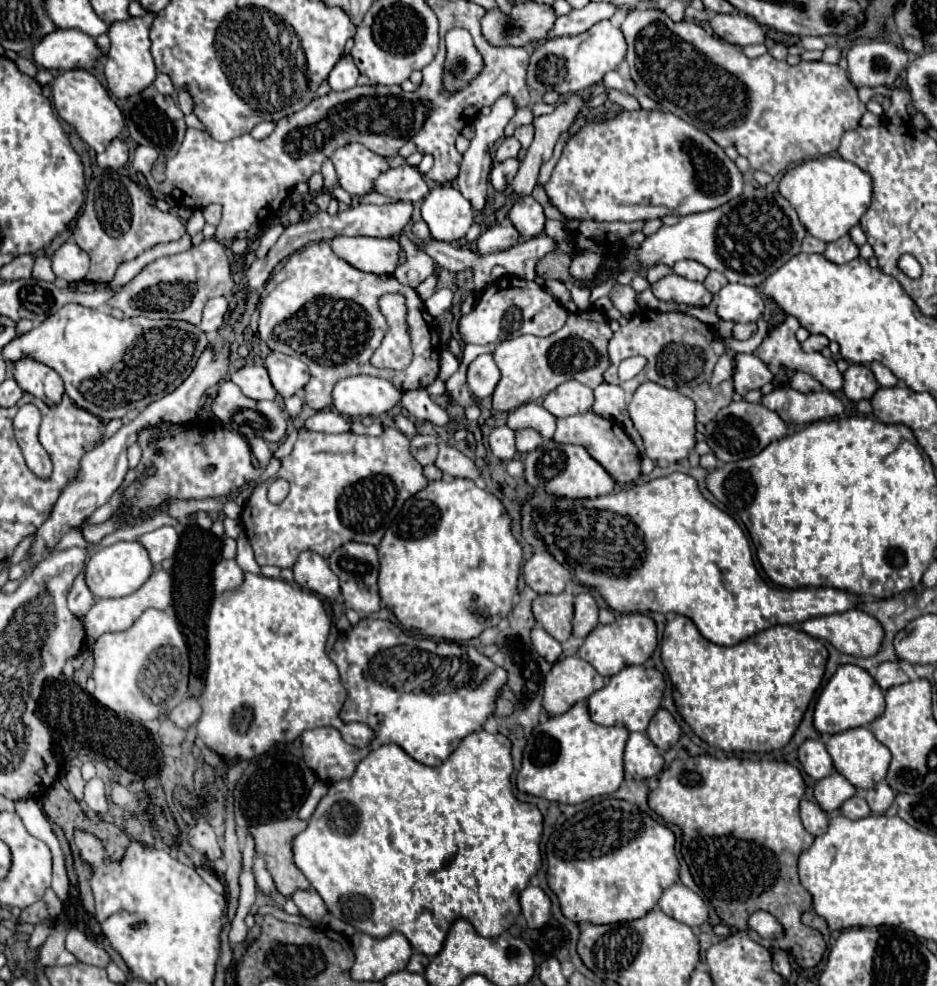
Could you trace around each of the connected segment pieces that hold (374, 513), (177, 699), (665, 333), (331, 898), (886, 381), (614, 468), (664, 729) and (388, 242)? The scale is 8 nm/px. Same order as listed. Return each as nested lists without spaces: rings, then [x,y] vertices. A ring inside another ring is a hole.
[[[385,425],[383,435],[379,437],[353,435],[351,431],[341,435],[329,435],[329,433],[311,433],[311,431],[299,429],[299,437],[293,447],[293,453],[281,461],[281,469],[275,475],[275,477],[287,479],[291,485],[285,501],[277,505],[269,503],[267,487],[261,485],[253,491],[251,499],[243,507],[243,517],[251,533],[249,541],[255,551],[257,563],[261,567],[263,565],[275,565],[279,569],[293,567],[299,553],[307,549],[327,559],[335,549],[339,549],[347,541],[369,543],[377,547],[387,527],[401,511],[403,503],[415,493],[419,493],[421,489],[425,489],[425,485],[429,483],[423,475],[423,467],[411,455],[409,445],[411,445],[409,437],[391,425]]]
[[[147,609],[125,633],[105,633],[95,641],[93,697],[115,713],[129,713],[141,721],[157,719],[177,707],[187,695],[189,655],[173,609]]]
[[[639,311],[629,319],[627,325],[623,325],[617,333],[613,333],[609,341],[609,369],[603,373],[605,383],[621,385],[631,397],[635,389],[645,383],[653,381],[659,385],[665,385],[669,389],[677,389],[679,393],[687,395],[689,399],[695,401],[697,405],[697,417],[699,421],[709,421],[713,419],[721,407],[729,405],[733,387],[731,383],[721,383],[717,387],[711,385],[711,375],[717,359],[725,353],[725,345],[721,337],[703,321],[693,319],[685,313],[659,313],[659,311]],[[633,355],[643,355],[647,359],[645,369],[637,375],[637,379],[631,381],[619,381],[617,379],[617,367],[623,359],[633,357]]]
[[[477,731],[471,733],[461,741],[461,745],[451,753],[449,761],[445,761],[439,767],[423,765],[415,759],[411,759],[405,749],[401,749],[395,743],[381,745],[379,749],[371,751],[357,767],[355,775],[351,779],[343,779],[339,783],[329,785],[329,793],[321,799],[317,805],[313,817],[309,819],[309,825],[303,833],[299,833],[293,841],[293,861],[303,871],[303,875],[309,879],[313,889],[321,895],[325,901],[329,913],[333,913],[339,919],[345,919],[355,929],[369,933],[371,937],[387,937],[389,933],[403,933],[415,951],[425,953],[429,957],[437,955],[441,951],[441,945],[447,937],[447,931],[451,923],[459,917],[467,919],[477,933],[483,937],[499,937],[503,931],[507,931],[517,915],[521,913],[519,905],[519,893],[529,885],[529,879],[539,871],[541,867],[541,851],[539,841],[543,833],[543,815],[533,803],[523,803],[513,795],[511,789],[511,773],[513,773],[513,759],[511,759],[511,741],[501,733],[487,733]]]
[[[877,361],[871,363],[871,371],[873,371],[873,375],[875,375],[875,379],[881,387],[893,387],[893,385],[899,383],[897,377],[883,363],[877,363]]]
[[[593,411],[557,419],[557,433],[553,439],[557,443],[583,445],[589,451],[589,455],[599,465],[603,465],[603,469],[621,487],[631,487],[633,483],[637,483],[641,479],[641,453],[639,453],[639,449],[635,449],[635,443],[631,441],[631,437],[623,429],[619,429],[619,425],[611,419],[603,419],[603,417],[595,415]]]
[[[659,709],[653,717],[653,721],[649,723],[647,735],[657,745],[659,751],[667,751],[679,741],[681,727],[677,725],[677,721],[673,719],[673,715],[667,709]]]
[[[335,237],[331,248],[337,257],[365,273],[393,273],[399,259],[399,243],[395,239],[373,237]]]

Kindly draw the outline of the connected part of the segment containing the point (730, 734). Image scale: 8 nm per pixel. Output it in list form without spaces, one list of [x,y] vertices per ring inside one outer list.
[[[673,615],[663,633],[661,659],[673,683],[677,712],[705,743],[723,751],[765,753],[783,749],[797,731],[815,691],[821,685],[827,649],[821,639],[815,639],[791,625],[775,625],[749,637],[747,641],[741,641],[735,647],[721,647],[707,641],[691,619]]]

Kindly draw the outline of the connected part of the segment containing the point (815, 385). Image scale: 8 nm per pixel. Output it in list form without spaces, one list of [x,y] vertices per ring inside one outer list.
[[[795,373],[791,379],[791,387],[801,391],[801,393],[815,393],[815,391],[823,391],[823,385],[819,381],[815,381],[811,375],[807,373]]]

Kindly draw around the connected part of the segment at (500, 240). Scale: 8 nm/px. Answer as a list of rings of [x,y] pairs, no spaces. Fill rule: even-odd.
[[[501,223],[501,225],[495,225],[495,227],[491,227],[479,235],[477,253],[489,255],[489,253],[505,251],[517,243],[519,243],[517,229],[513,229],[513,225],[509,225],[509,223]]]

